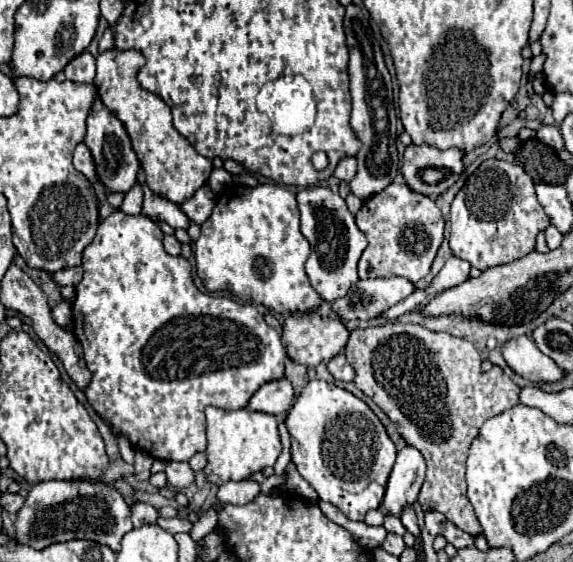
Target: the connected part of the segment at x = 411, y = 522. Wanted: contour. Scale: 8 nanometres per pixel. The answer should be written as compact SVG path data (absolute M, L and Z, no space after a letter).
M407 507L407 511L403 511L403 515L401 515L401 523L403 523L403 525L407 527L407 531L413 533L415 537L421 535L419 525L417 525L417 517L415 517L415 511L413 511L411 507Z

